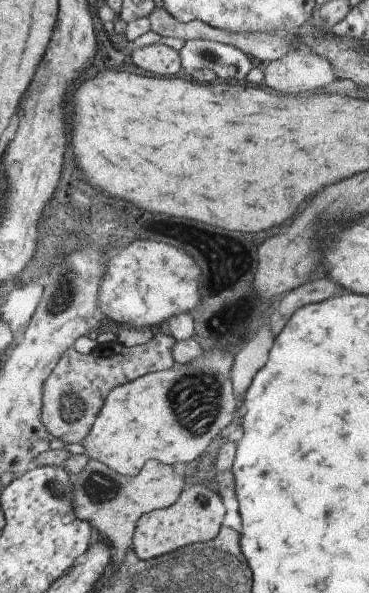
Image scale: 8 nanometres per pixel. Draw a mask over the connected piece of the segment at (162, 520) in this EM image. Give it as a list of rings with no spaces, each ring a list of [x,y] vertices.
[[[193,485],[183,490],[178,498],[165,509],[154,509],[144,513],[135,522],[131,538],[131,550],[140,560],[158,558],[176,549],[196,543],[207,543],[218,534],[225,506],[218,494]]]

